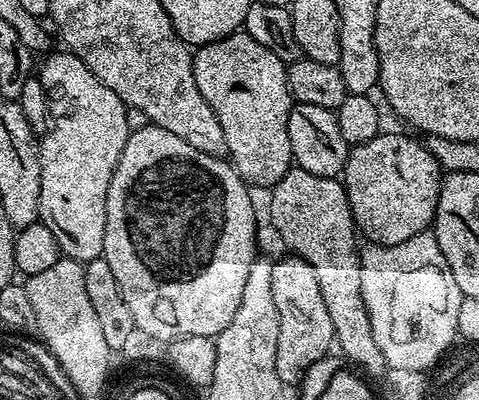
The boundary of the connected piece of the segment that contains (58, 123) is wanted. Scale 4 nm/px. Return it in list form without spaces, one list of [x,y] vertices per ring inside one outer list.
[[[71,51],[63,52],[64,53],[49,52],[47,56],[43,58],[43,60],[45,59],[44,66],[42,66],[41,69],[39,66],[38,69],[38,76],[48,96],[48,106],[50,107],[50,115],[52,116],[48,131],[43,134],[42,140],[40,141],[40,162],[42,163],[40,221],[46,227],[50,227],[50,232],[54,234],[54,239],[58,239],[58,247],[65,258],[83,263],[90,259],[98,259],[104,256],[104,240],[106,239],[106,195],[110,187],[110,179],[118,167],[118,159],[122,155],[122,147],[126,147],[126,143],[128,142],[130,132],[128,124],[126,123],[126,111],[128,110],[128,106],[124,104],[122,99],[118,99],[118,95],[114,95],[114,91],[110,91],[110,87],[106,87],[106,83],[102,83],[98,79],[98,75],[94,75],[94,71],[90,71],[90,67],[86,67],[86,63],[81,57],[77,57],[76,54]]]

